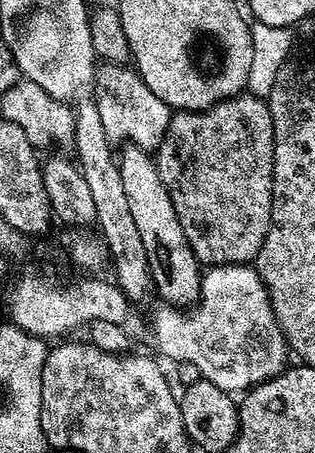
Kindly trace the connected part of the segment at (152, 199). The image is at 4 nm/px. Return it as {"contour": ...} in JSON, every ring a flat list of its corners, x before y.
{"contour":[[134,146,124,149,118,161,119,173,125,185,125,194,129,197,129,210,137,221,137,230,145,246,145,258,149,262,154,291,157,296,159,292,160,301,186,310,199,298,199,287,203,281,199,259,185,238,185,230,181,230,177,210,173,210,173,198,169,198,169,190,165,190,165,182,161,182,161,174,152,153]]}

